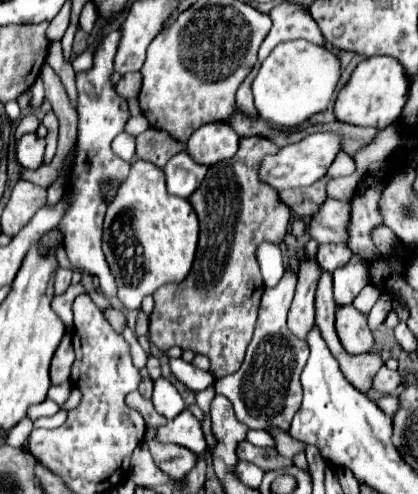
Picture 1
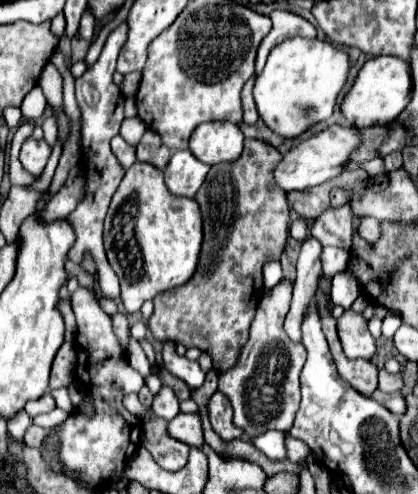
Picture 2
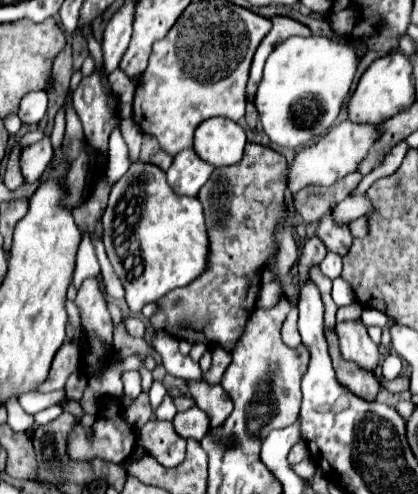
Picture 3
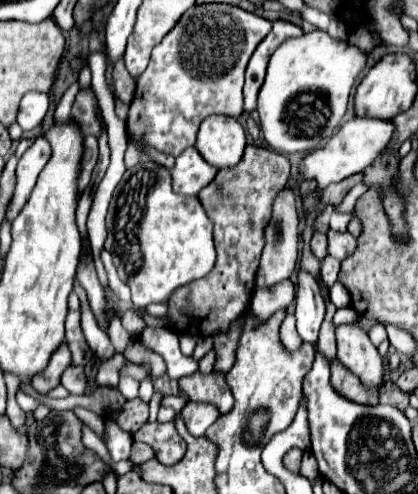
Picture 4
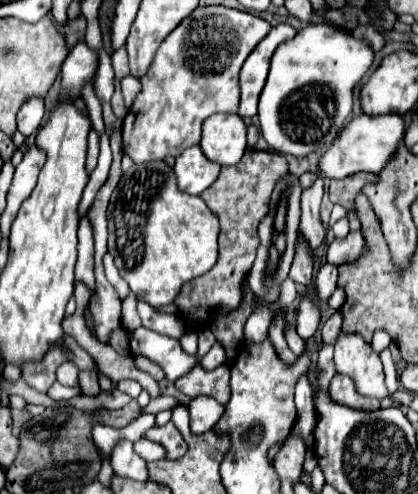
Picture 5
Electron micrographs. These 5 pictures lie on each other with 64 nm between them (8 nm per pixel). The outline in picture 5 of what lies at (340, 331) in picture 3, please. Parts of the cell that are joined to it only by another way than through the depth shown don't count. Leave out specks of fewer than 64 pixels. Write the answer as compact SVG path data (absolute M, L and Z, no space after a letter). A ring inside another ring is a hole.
M340 332L334 362L340 374L346 374L356 382L356 390L360 394L376 398L384 398L388 394L380 356L366 340L362 340L362 336L348 336L348 332Z

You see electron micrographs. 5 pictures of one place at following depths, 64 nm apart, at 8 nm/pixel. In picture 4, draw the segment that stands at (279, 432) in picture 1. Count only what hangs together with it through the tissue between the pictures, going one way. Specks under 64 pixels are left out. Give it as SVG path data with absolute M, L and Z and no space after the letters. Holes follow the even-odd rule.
M292 448L292 450L288 450L288 453L284 456L284 466L286 466L288 470L292 470L292 472L298 472L302 454L304 454L304 450L300 450L300 448Z

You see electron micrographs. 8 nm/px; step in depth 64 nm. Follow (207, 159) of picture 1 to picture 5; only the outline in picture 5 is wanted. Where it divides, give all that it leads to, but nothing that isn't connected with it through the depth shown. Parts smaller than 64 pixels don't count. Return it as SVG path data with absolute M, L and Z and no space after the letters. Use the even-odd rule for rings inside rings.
M212 114L202 124L200 148L220 166L238 164L246 150L246 124L238 114Z

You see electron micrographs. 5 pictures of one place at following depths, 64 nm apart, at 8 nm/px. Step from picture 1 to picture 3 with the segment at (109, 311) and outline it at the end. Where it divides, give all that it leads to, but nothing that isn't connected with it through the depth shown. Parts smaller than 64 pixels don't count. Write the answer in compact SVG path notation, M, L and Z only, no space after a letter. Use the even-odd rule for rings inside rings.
M124 320L114 326L114 350L116 350L120 356L134 356L134 354L154 356L156 364L158 364L158 366L162 364L160 354L158 354L154 348L150 348L144 338L134 338L134 336L128 334L128 330L124 328Z

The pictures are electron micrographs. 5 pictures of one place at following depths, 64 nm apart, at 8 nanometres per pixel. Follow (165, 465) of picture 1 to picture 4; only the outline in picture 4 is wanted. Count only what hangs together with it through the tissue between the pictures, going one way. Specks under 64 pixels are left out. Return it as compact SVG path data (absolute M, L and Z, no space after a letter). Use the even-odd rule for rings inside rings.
M148 422L144 428L134 432L134 440L148 444L156 452L156 460L166 466L176 464L186 452L186 444L178 436L174 422Z

